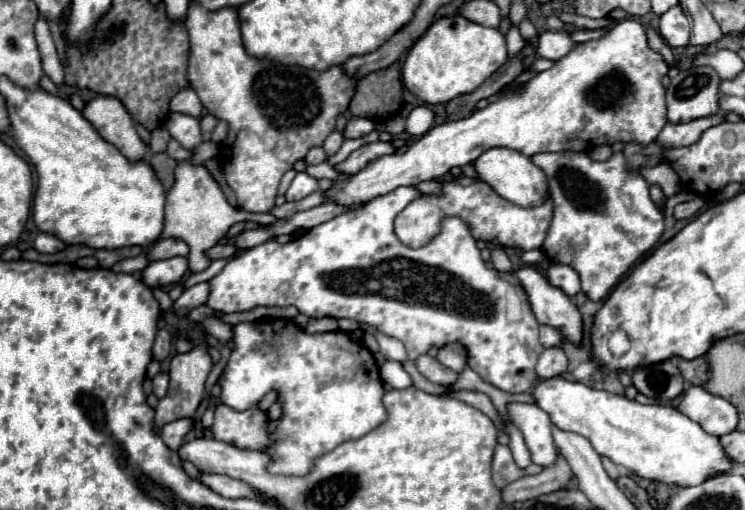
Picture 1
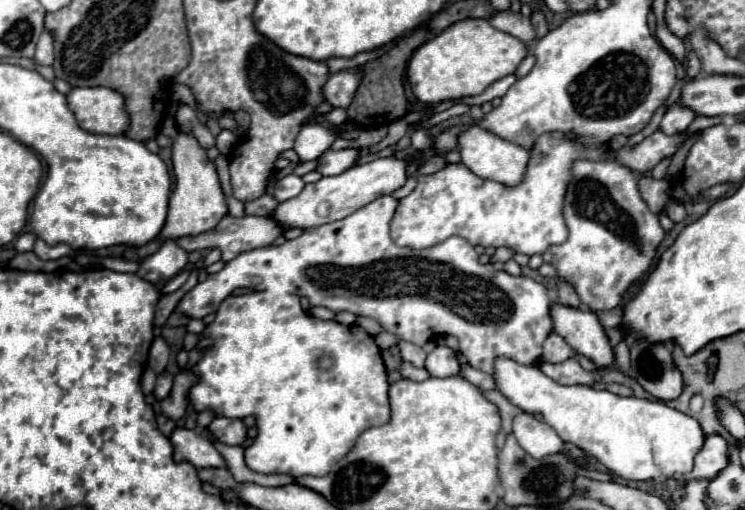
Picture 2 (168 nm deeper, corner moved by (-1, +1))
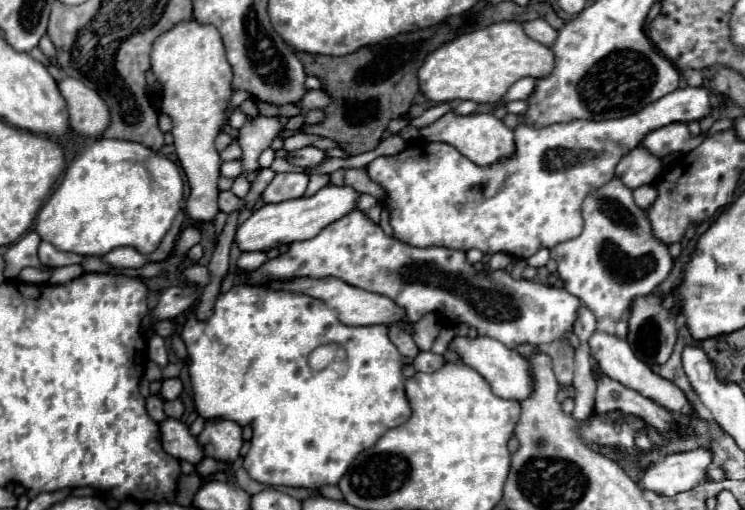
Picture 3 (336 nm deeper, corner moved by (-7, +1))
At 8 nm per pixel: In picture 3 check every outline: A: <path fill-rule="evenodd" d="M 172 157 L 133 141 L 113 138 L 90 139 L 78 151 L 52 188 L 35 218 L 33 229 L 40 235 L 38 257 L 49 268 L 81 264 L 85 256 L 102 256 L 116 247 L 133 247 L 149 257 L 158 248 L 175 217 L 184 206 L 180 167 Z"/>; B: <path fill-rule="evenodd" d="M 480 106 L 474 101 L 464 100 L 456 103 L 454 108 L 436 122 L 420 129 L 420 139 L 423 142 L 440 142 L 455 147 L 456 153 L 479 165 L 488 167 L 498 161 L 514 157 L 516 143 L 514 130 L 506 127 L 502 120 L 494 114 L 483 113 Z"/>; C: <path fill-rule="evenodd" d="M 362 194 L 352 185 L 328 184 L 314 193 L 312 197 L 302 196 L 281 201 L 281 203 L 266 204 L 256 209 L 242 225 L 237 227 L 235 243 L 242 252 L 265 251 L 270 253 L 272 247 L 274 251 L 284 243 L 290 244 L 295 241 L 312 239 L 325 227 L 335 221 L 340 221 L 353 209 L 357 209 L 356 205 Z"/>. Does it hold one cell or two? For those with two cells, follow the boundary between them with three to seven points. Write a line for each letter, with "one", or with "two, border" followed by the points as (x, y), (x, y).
A: two, border (41, 242), (46, 241), (59, 250), (78, 252), (84, 256)
B: two, border (452, 110), (457, 114), (463, 115), (478, 110)
C: one

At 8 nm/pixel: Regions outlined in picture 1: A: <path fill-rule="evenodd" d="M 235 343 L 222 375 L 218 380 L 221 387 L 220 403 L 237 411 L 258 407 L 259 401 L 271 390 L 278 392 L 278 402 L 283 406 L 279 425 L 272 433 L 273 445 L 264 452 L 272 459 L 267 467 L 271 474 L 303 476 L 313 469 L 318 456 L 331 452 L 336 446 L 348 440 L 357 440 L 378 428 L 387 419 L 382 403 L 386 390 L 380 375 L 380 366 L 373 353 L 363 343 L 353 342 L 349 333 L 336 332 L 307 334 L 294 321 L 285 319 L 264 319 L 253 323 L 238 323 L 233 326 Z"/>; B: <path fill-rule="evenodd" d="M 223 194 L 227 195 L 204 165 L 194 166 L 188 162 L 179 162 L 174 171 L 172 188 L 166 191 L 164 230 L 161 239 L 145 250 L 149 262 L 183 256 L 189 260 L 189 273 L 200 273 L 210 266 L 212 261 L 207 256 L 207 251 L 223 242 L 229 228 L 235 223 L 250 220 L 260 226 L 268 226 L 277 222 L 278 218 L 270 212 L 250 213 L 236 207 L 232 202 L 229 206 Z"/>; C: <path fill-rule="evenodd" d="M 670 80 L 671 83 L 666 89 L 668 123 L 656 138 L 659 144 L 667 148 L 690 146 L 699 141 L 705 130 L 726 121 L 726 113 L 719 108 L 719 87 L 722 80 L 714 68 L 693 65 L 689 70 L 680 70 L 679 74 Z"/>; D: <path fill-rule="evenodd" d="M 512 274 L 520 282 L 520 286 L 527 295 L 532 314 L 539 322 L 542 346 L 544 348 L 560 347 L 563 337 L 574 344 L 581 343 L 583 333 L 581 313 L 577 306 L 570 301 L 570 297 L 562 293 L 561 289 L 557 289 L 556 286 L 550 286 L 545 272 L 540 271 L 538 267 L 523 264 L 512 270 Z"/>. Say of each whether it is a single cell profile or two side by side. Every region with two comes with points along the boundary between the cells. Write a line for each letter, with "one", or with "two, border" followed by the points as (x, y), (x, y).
A: one
B: two, border (161, 239), (169, 237), (180, 239), (188, 248), (186, 257)
C: two, border (719, 111), (688, 121), (668, 122)
D: two, border (540, 325), (552, 325), (564, 336)

